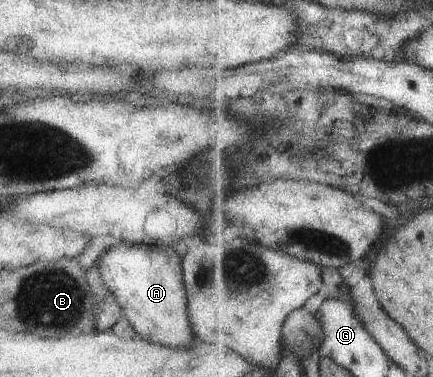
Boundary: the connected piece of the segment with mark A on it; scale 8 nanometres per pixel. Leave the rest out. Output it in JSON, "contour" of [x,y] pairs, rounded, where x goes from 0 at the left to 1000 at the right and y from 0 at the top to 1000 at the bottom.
{"contour":[[[277,639],[275,653],[252,658],[222,695],[238,753],[266,785],[312,881],[349,912],[436,918],[446,902],[432,854],[432,775],[418,692],[413,674],[388,653]]]}

